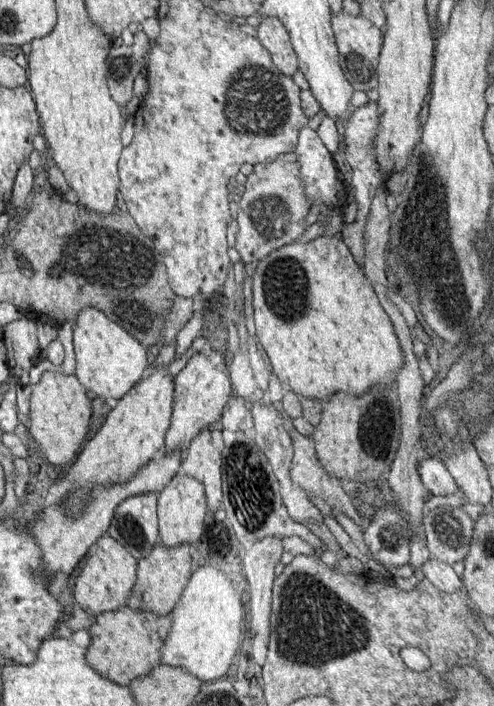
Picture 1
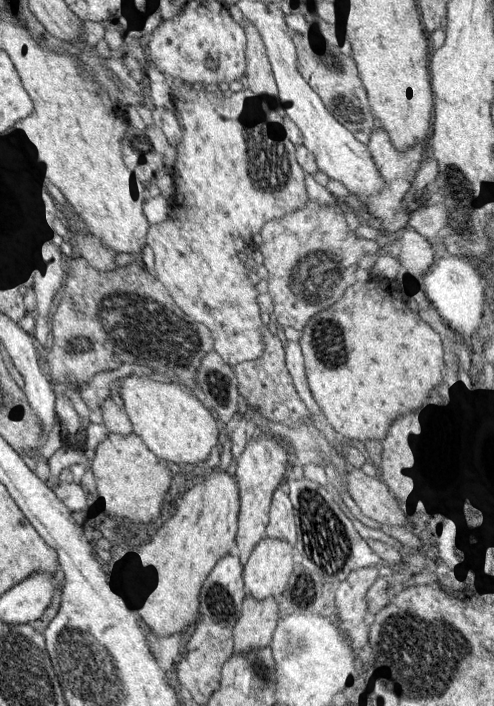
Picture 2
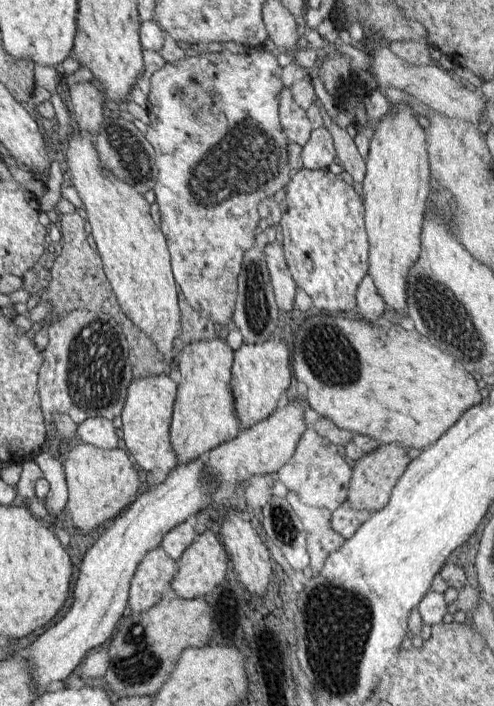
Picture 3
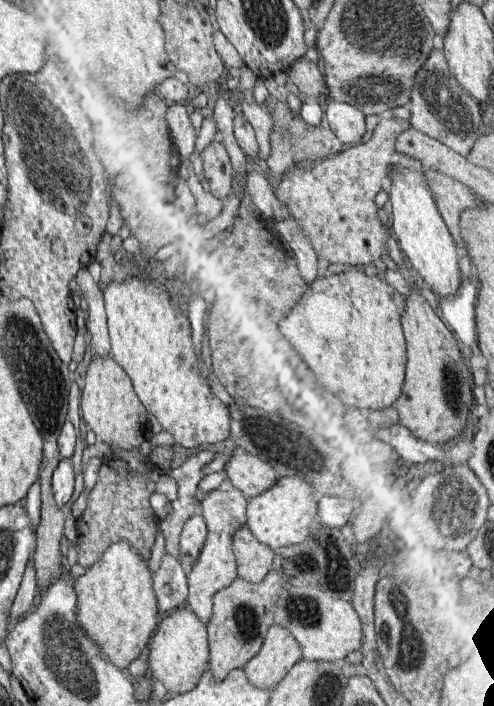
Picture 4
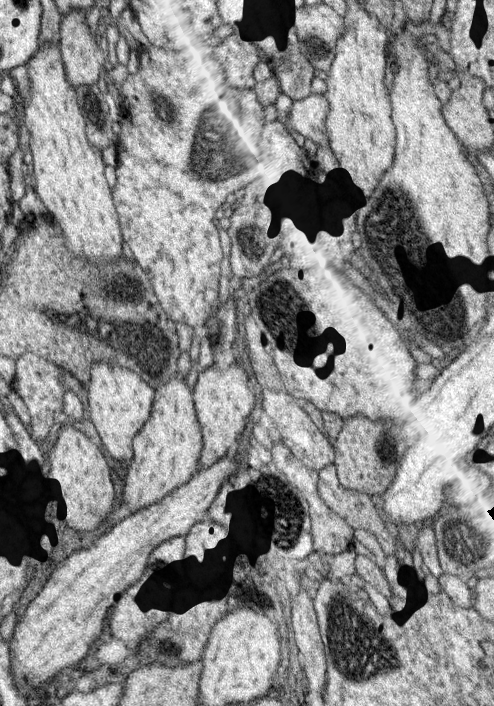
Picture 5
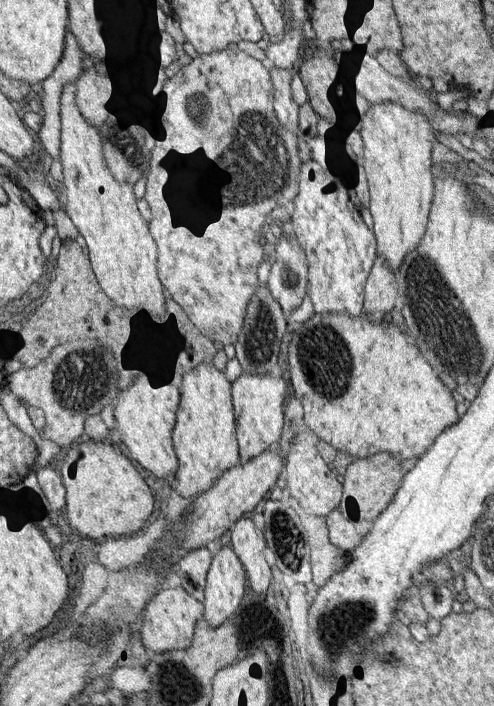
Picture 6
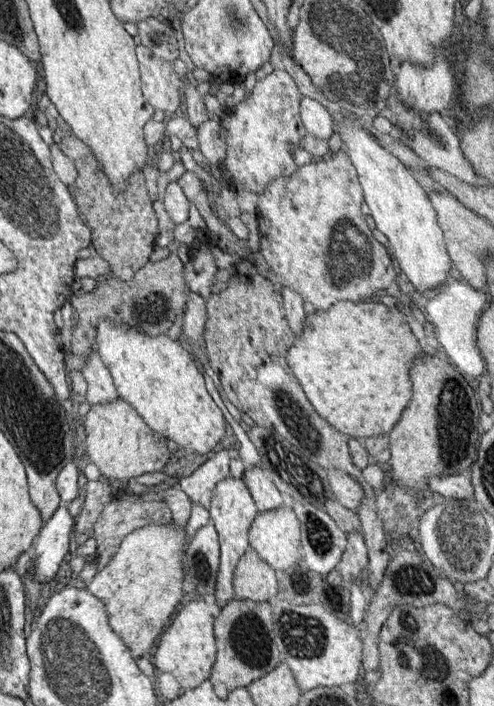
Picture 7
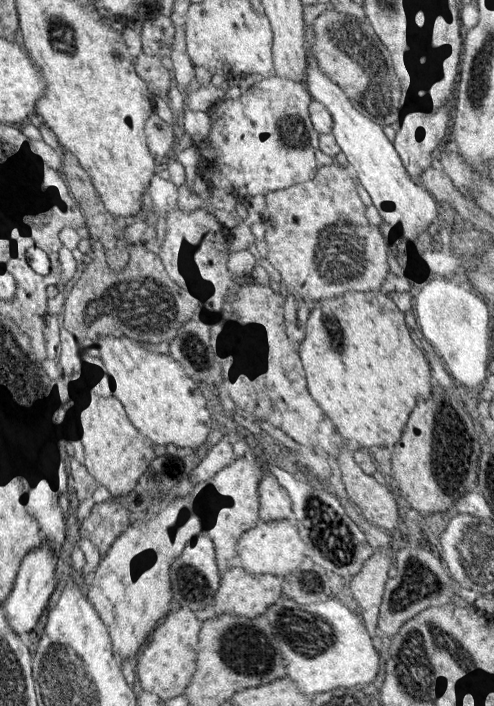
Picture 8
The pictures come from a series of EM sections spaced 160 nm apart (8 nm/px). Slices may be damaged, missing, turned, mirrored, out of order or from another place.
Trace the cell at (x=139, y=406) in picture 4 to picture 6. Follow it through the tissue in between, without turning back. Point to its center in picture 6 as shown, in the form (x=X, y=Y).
(x=108, y=499)

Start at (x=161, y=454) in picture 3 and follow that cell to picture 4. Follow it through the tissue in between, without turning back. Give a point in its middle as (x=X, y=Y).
(x=152, y=343)

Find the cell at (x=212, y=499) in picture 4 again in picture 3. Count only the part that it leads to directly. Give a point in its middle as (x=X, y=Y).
(x=260, y=377)

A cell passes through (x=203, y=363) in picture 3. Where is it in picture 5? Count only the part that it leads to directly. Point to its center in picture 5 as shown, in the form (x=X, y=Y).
(x=167, y=455)

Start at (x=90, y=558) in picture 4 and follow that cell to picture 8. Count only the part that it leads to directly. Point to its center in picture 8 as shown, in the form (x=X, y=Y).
(x=105, y=523)

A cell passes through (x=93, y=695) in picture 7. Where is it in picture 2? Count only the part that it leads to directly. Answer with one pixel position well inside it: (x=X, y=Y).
(x=116, y=689)

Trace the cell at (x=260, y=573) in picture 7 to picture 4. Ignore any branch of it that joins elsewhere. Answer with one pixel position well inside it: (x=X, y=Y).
(x=254, y=561)

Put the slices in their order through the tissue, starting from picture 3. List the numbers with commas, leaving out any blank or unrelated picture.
3, 6, 5, 1, 2, 8, 7, 4

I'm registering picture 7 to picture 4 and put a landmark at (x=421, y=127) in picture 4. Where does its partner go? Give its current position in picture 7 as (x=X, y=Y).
(x=396, y=140)

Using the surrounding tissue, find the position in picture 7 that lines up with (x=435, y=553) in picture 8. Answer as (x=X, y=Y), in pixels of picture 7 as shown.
(x=416, y=547)

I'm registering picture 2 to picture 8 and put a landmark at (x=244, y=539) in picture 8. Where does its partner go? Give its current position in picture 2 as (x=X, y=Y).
(x=260, y=553)

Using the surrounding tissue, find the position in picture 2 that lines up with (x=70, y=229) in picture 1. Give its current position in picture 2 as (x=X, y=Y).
(x=103, y=298)

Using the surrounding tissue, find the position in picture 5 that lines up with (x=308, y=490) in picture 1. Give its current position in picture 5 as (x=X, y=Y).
(x=340, y=506)

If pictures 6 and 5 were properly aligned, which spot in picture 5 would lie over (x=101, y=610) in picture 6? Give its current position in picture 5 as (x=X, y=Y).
(x=69, y=594)

